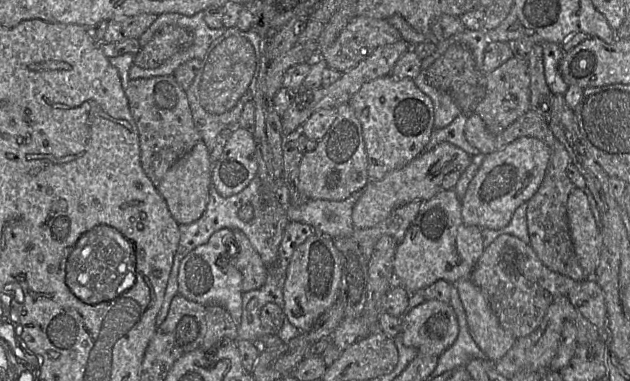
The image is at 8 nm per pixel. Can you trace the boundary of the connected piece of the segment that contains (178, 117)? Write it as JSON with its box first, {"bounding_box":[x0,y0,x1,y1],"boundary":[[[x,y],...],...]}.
{"bounding_box":[125,75,202,188],"boundary":[[[169,75],[130,80],[125,95],[139,133],[141,166],[157,188],[169,168],[202,141],[186,91]]]}

